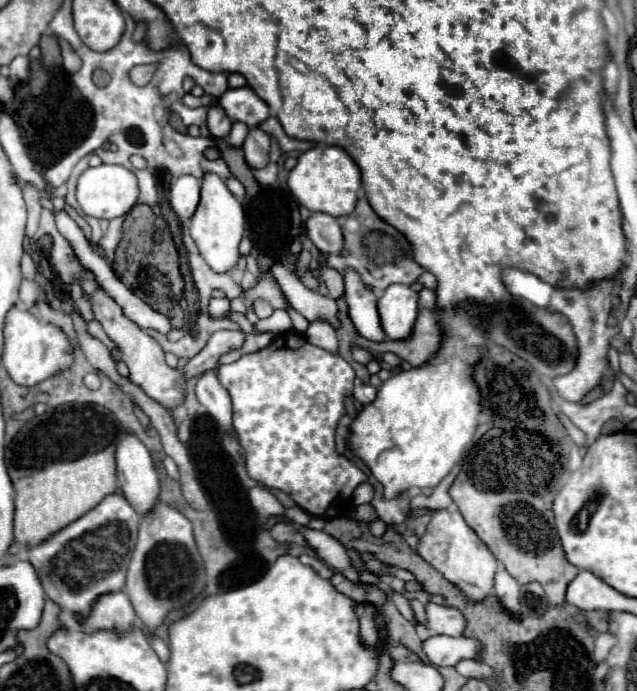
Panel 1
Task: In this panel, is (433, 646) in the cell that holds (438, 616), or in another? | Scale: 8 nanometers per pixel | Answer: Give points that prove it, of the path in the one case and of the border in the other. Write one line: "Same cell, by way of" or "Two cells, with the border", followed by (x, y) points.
Two cells, with the border (421, 640), (426, 640), (428, 639), (428, 637), (438, 635), (449, 635), (450, 637), (464, 636)

